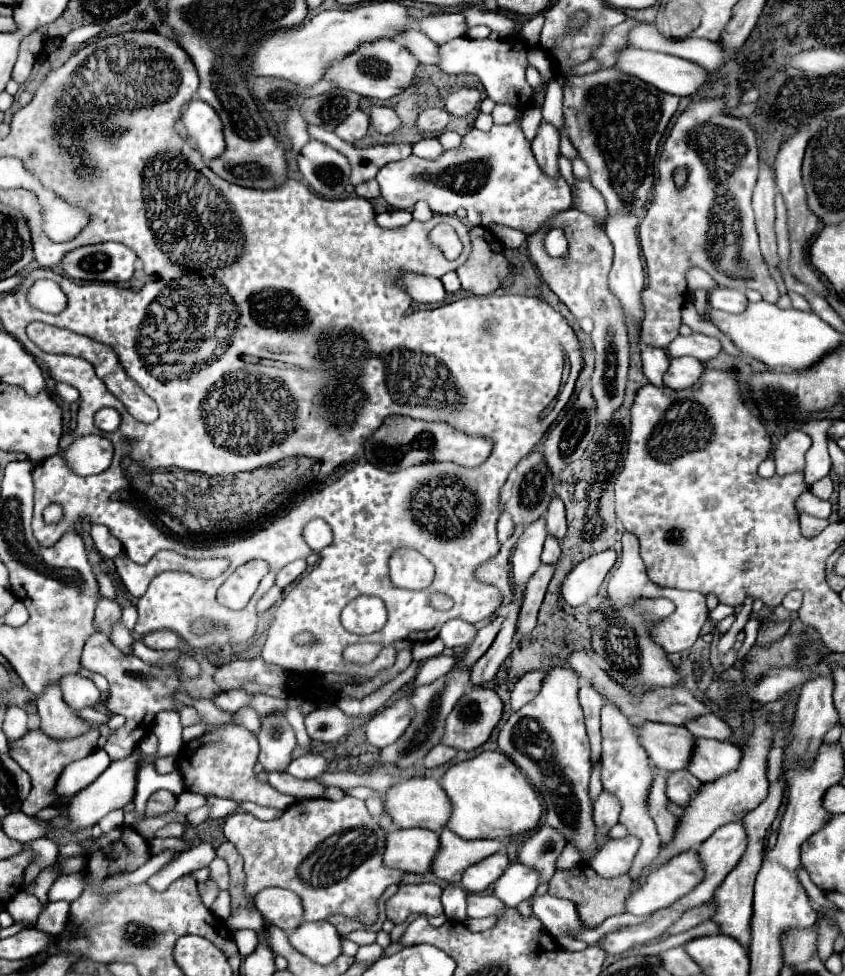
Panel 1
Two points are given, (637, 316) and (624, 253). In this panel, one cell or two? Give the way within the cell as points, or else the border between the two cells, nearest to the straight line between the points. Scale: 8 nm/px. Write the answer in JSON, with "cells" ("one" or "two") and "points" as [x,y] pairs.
{"cells":"one","points":[[626,285]]}

